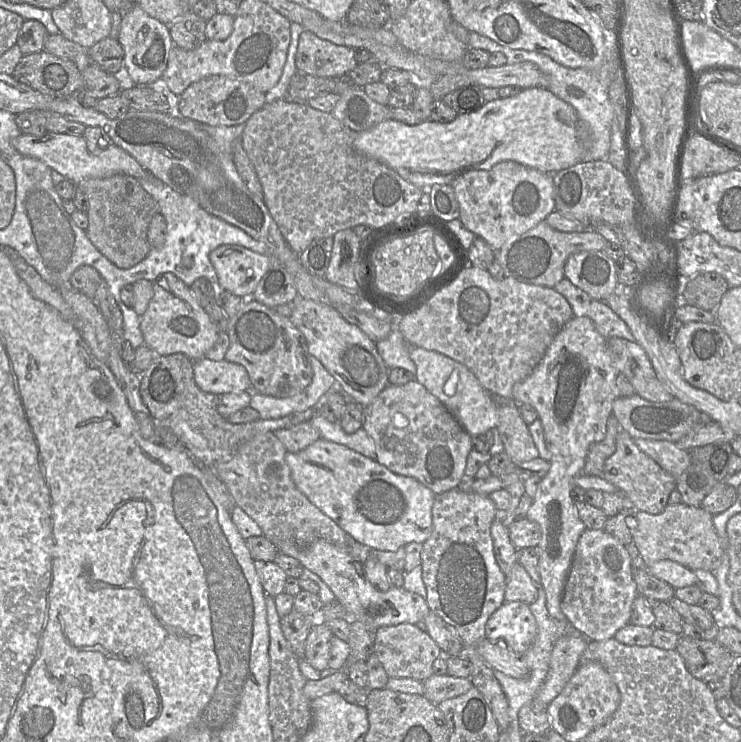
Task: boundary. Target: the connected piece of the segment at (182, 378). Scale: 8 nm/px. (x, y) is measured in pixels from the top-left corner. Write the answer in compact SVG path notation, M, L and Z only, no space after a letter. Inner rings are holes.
M182 353L155 355L148 368L140 376L140 395L153 421L169 428L184 445L190 455L207 467L213 467L233 458L239 447L252 437L278 429L290 428L303 421L310 421L321 406L327 405L322 396L313 408L291 413L277 419L257 419L233 424L218 413L220 396L202 391L193 375L193 360Z

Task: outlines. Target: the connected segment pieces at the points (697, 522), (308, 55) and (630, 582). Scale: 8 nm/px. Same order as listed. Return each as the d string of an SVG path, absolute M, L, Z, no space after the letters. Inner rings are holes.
M684 503L667 505L657 515L636 511L637 526L631 529L633 543L646 567L660 560L672 560L693 571L714 571L723 560L724 549L714 527L713 516L701 507Z
M304 30L299 37L296 52L296 68L312 76L339 77L358 66L355 49L336 45Z
M585 529L576 545L561 601L562 613L570 624L589 641L613 638L619 629L629 624L632 604L637 596L631 558L626 546L604 529Z

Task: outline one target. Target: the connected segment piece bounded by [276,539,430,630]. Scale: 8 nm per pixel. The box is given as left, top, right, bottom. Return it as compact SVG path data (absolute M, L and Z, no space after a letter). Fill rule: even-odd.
M319 539L306 548L297 548L291 543L277 543L276 546L280 553L297 559L304 568L317 574L329 586L346 611L344 618L360 621L370 629L377 630L400 623L422 624L430 613L426 599L417 593L395 586L385 592L377 590L364 574L365 558L354 557L331 542Z

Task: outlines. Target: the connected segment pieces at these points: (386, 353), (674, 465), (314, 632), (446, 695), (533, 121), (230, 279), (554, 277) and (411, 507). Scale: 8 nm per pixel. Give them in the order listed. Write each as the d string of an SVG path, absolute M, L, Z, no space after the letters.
M396 327L386 338L375 344L378 353L389 369L402 368L415 376L416 365L409 354L411 346Z
M635 438L634 443L675 479L691 464L689 452L679 449L673 442Z
M317 620L306 639L304 659L319 672L328 667L332 637L333 633L329 627L322 621Z
M433 674L422 681L423 695L435 705L467 693L472 687L470 678L457 678L449 675Z
M531 87L521 89L519 93L514 96L507 98L499 98L496 100L486 102L480 109L465 114L459 114L453 121L448 123L435 122L432 120L424 120L416 125L407 125L398 120L386 119L372 126L369 129L358 132L356 134L353 144L355 149L360 153L362 153L363 155L373 158L389 166L390 168L395 170L403 179L423 188L425 191L433 184L451 184L455 178L457 178L458 176L460 176L461 174L463 174L468 170L489 170L495 164L505 160L512 160L527 167L537 169L541 172L550 174L555 174L560 170L567 169L578 163L581 163L582 144L578 138L578 130L577 130L578 120L579 120L578 114L573 106L563 101L562 99L558 98L556 95L554 95L546 88Z
M236 244L220 245L209 254L217 274L218 289L244 299L252 297L259 281L268 271L272 258Z
M542 220L534 228L520 235L511 236L496 251L505 273L505 277L512 277L519 281L554 288L564 277L564 267L568 257L582 251L600 251L607 245L607 240L591 227L584 232L561 232L553 229L546 220Z
M319 438L305 449L286 454L286 462L291 470L292 479L296 487L324 514L330 517L335 523L337 523L345 532L350 534L357 542L367 547L367 549L377 549L383 551L396 551L400 547L404 547L410 542L424 543L432 532L432 506L436 494L434 494L429 488L420 483L413 477L402 476L390 471L384 465L378 463L376 460L372 460L342 444Z

